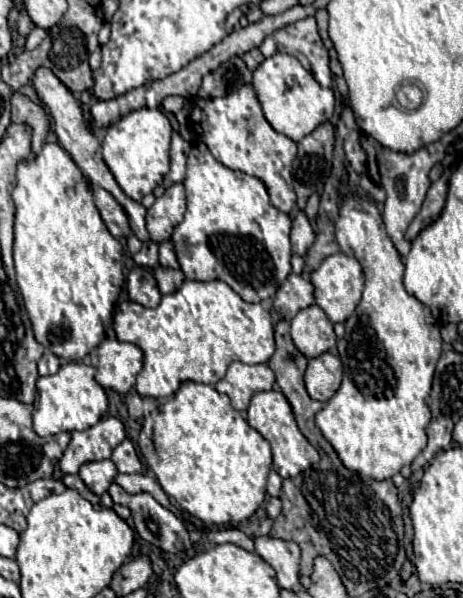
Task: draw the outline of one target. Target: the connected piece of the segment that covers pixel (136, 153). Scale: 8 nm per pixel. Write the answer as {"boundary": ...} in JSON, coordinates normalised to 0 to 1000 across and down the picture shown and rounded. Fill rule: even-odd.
{"boundary":[[[320,179],[285,186],[281,192],[263,196],[255,206],[233,212],[233,222],[220,239],[225,269],[238,279],[263,319],[289,336],[302,336],[311,326],[328,323],[328,316],[346,309],[359,289],[367,286],[363,269],[367,226],[371,209],[363,196],[346,182],[320,182]]]}

